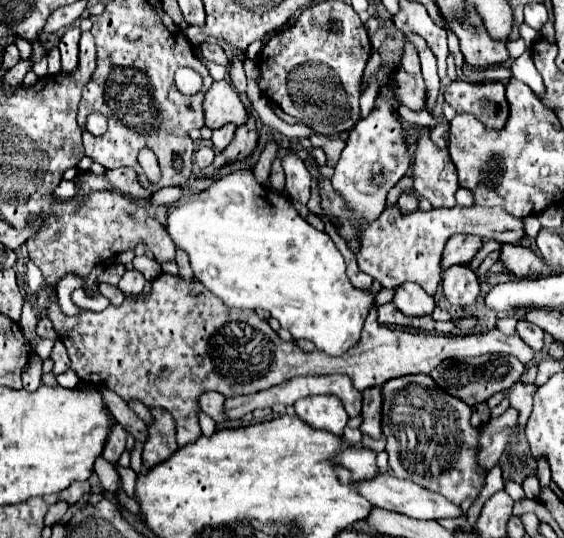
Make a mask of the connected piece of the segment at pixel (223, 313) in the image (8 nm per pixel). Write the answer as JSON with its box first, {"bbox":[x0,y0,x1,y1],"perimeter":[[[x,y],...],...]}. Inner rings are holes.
{"bbox":[49,274,533,446],"perimeter":[[[161,274],[153,282],[153,290],[145,300],[125,298],[121,306],[109,306],[103,312],[83,310],[79,316],[65,316],[59,310],[57,300],[49,306],[49,318],[65,344],[71,368],[79,374],[83,382],[95,386],[107,386],[121,394],[121,398],[131,400],[139,398],[145,406],[161,406],[173,414],[176,423],[176,440],[179,446],[195,442],[201,436],[199,418],[197,418],[197,398],[205,390],[217,390],[223,396],[241,396],[267,390],[271,386],[283,384],[295,376],[315,376],[315,374],[345,374],[353,380],[353,386],[363,392],[365,388],[379,386],[397,376],[407,374],[429,374],[441,360],[445,358],[465,358],[465,356],[481,356],[481,354],[511,354],[521,362],[529,364],[533,358],[533,348],[525,344],[517,334],[505,336],[499,330],[491,330],[485,334],[465,334],[465,336],[449,336],[449,334],[411,334],[405,330],[389,330],[375,320],[375,308],[369,310],[363,328],[363,342],[349,350],[339,358],[331,358],[323,352],[303,352],[295,342],[283,342],[277,332],[271,330],[267,320],[261,320],[253,310],[233,310],[223,306],[215,294],[211,294],[199,280],[185,282],[181,276]]]}

